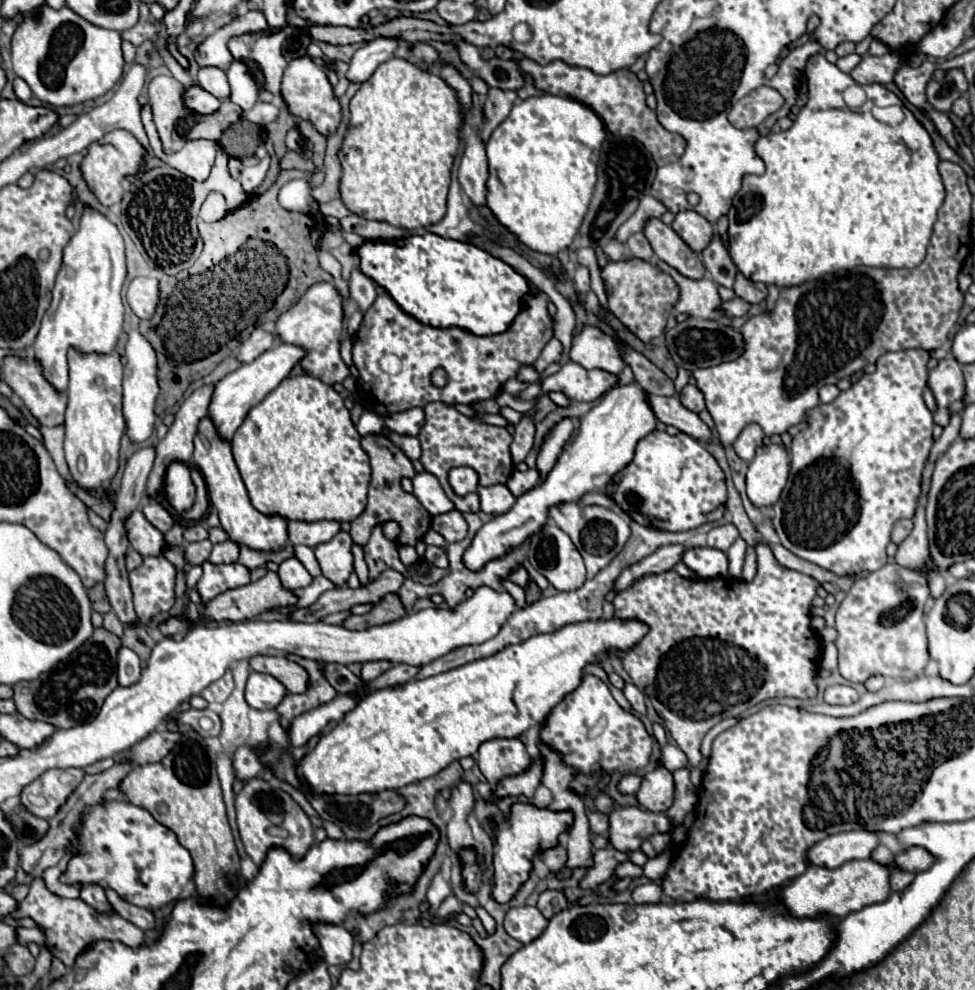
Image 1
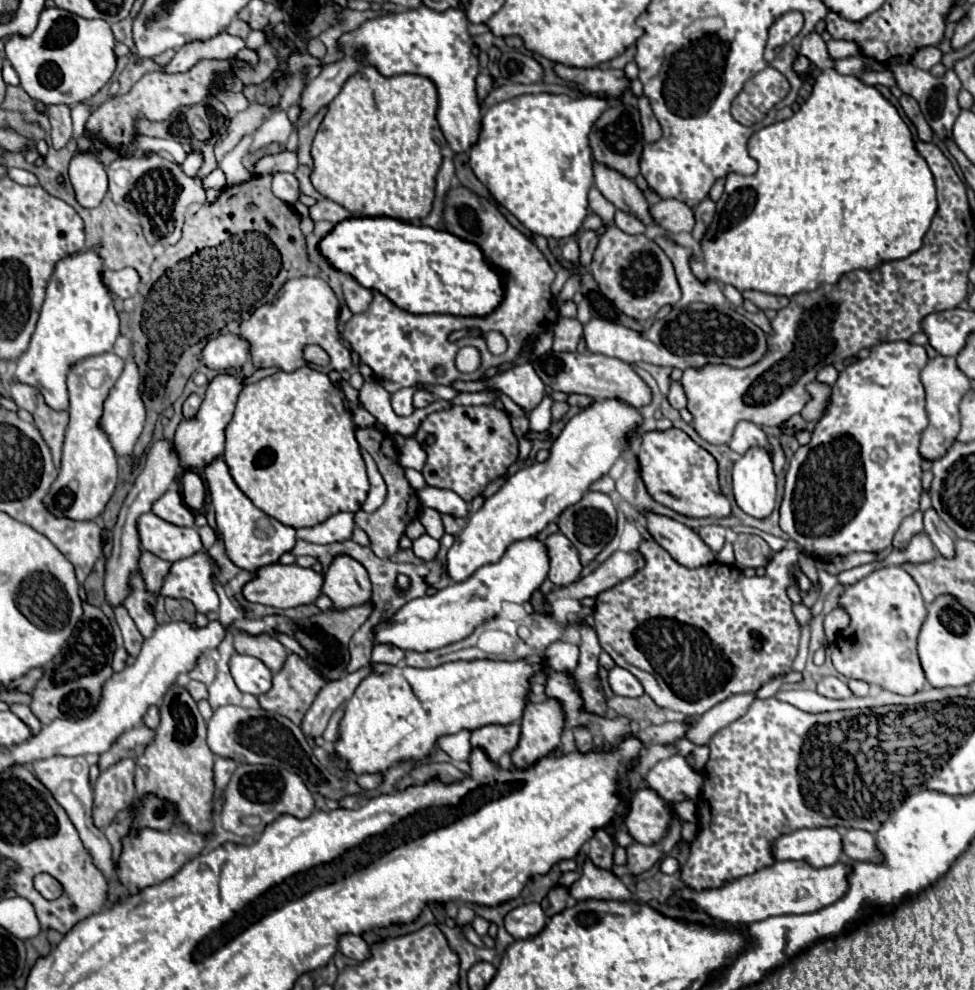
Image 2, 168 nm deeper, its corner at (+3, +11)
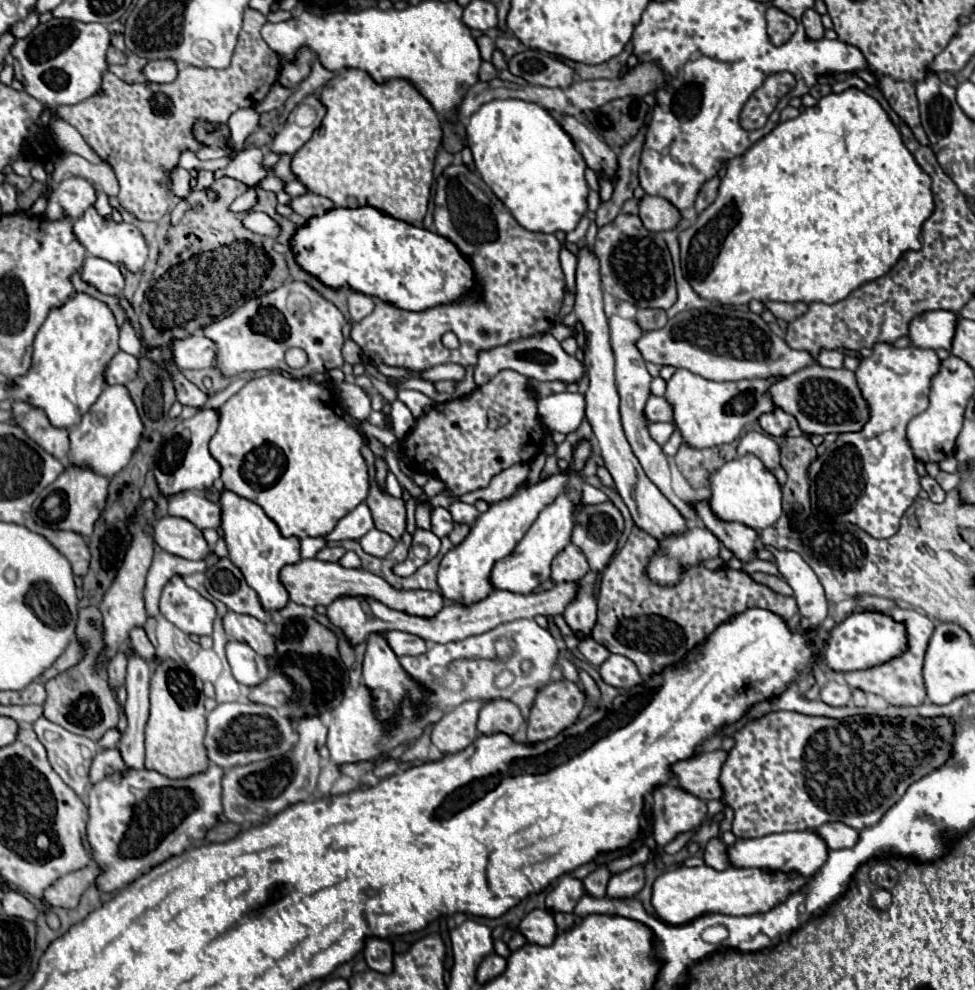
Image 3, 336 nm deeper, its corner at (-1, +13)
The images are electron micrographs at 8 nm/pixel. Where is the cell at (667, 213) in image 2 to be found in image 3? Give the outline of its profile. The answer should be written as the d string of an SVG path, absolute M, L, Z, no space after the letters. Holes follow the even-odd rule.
M644 194L638 202L638 208L638 216L650 232L672 230L680 222L680 212L666 198Z

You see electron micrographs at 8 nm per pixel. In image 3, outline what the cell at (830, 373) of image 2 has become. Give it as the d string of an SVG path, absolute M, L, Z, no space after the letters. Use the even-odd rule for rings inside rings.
M820 350L816 360L818 360L818 364L822 364L826 368L842 368L844 354L838 350Z

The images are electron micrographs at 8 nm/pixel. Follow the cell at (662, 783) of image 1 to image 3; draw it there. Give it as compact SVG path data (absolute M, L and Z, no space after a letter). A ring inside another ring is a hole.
M714 750L714 752L702 752L694 758L680 760L672 766L676 772L680 786L688 790L690 794L702 798L702 800L720 800L722 788L720 788L720 770L726 760L728 752Z

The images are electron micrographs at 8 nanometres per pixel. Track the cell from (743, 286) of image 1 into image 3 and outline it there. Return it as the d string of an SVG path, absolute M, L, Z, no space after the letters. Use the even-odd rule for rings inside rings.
M766 302L766 308L780 320L784 322L792 322L796 320L800 314L804 314L808 310L808 306L803 302L782 303L782 302Z

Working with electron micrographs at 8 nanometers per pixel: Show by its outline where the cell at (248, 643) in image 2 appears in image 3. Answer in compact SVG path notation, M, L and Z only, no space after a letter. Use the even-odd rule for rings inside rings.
M226 612L224 616L224 630L230 640L246 642L252 650L256 650L260 656L272 656L274 654L274 638L266 632L264 624L248 614L236 614Z

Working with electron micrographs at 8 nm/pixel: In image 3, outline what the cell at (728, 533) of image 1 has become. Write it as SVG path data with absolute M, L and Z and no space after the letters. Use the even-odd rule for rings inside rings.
M686 530L658 542L656 554L648 560L646 574L654 584L672 586L680 582L684 570L700 566L704 560L716 558L718 552L720 540L710 530Z

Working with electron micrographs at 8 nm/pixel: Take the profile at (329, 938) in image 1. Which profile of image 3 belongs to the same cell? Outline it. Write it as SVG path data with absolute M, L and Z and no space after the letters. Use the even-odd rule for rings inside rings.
M370 938L364 948L364 958L366 958L366 964L376 972L388 974L394 968L394 948L390 940Z

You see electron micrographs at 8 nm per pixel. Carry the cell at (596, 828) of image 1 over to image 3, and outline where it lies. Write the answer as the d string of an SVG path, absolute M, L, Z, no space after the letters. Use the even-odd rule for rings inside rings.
M600 866L598 870L594 870L592 874L588 874L582 884L586 894L590 894L592 898L604 898L606 896L606 884L610 880L610 872L606 870L606 866Z

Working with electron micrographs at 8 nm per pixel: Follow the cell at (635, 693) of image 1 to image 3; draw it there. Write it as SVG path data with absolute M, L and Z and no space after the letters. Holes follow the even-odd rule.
M610 654L610 658L600 664L598 672L606 684L620 690L630 690L632 686L642 682L642 676L638 674L634 662L620 654Z

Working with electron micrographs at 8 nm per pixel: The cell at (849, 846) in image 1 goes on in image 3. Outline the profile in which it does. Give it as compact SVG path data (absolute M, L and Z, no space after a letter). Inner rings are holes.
M782 832L782 834L768 834L762 838L746 838L736 840L732 846L726 846L726 856L730 866L734 868L760 868L764 872L794 872L798 876L810 878L828 858L826 842L810 832Z

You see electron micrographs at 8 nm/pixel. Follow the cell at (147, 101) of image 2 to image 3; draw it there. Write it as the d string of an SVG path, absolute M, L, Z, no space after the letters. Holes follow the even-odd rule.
M254 8L244 10L244 24L238 36L238 46L232 56L232 64L226 70L212 70L212 68L192 68L192 66L180 66L178 76L170 84L126 84L120 78L116 78L112 72L104 72L102 76L102 94L94 94L92 98L74 104L74 106L58 106L56 112L62 120L72 124L82 138L88 142L88 146L112 166L118 184L120 204L130 210L138 220L160 220L168 212L170 204L170 176L172 170L178 166L178 158L184 150L198 152L204 148L194 138L192 126L194 122L208 122L208 124L228 124L230 114L234 114L240 108L254 108L264 96L270 92L272 84L278 80L280 74L280 58L276 52L268 48L268 44L260 36L260 28L266 24L266 16L262 12L256 12Z

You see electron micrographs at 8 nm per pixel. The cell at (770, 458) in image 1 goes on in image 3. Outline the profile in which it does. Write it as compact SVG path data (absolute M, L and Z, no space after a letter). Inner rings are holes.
M742 456L726 462L710 476L710 508L724 522L740 522L754 530L772 526L782 514L782 492L772 472L754 456Z

